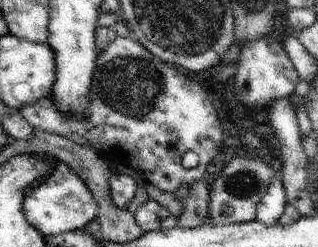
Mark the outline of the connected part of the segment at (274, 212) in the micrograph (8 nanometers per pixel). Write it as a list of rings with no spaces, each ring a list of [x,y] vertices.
[[[272,178],[267,194],[259,201],[256,208],[256,220],[265,226],[274,227],[284,215],[287,203],[282,180]]]

